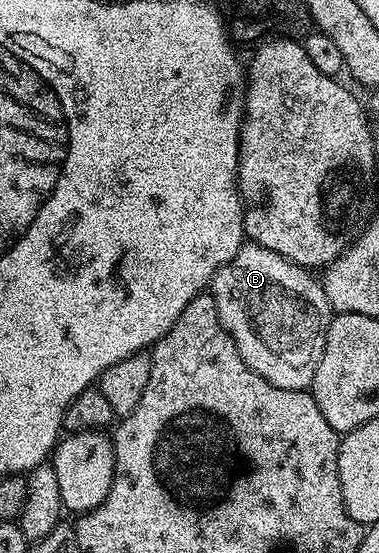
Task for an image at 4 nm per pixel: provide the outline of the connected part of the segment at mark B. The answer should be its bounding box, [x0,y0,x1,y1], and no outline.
[210,242,334,389]

